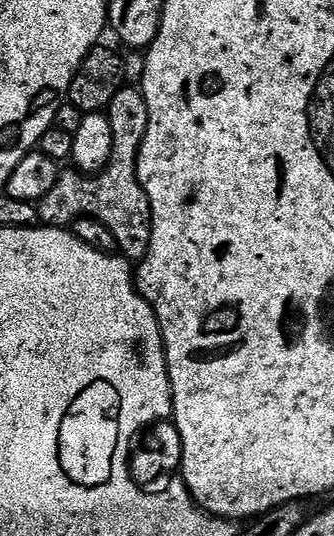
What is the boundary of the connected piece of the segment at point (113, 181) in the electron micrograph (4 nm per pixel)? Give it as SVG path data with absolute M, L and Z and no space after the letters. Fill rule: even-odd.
M126 85L119 93L115 93L115 101L111 101L107 114L113 130L113 148L107 166L97 175L82 175L76 169L62 170L54 187L47 193L47 197L43 197L37 202L37 217L46 227L68 228L76 219L83 217L103 221L103 225L107 225L107 229L111 229L111 233L115 233L117 251L130 261L140 261L145 258L145 254L149 251L151 229L153 228L151 205L147 201L147 193L137 176L139 149L143 145L143 137L147 133L147 125L149 124L147 101L140 89L136 86Z

